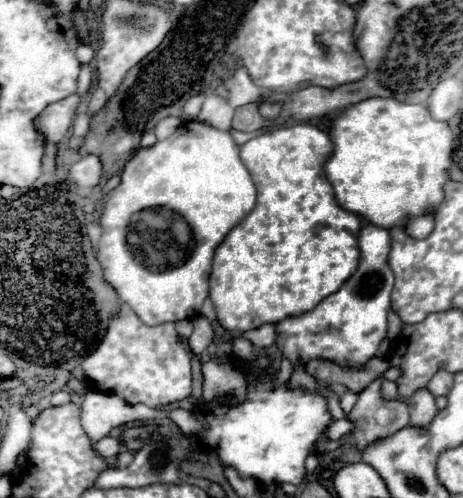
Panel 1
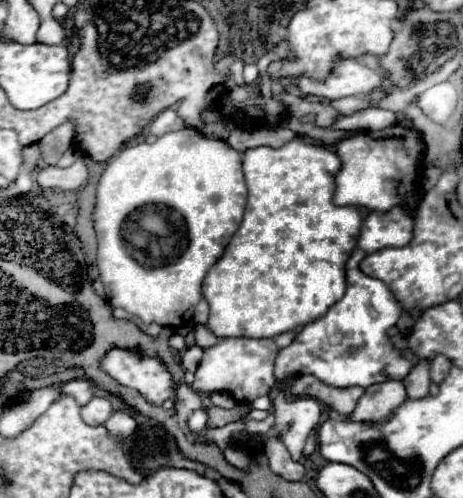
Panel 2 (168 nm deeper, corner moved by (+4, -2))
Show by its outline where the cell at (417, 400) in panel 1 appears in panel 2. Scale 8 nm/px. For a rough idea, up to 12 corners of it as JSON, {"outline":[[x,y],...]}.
{"outline":[[418,362],[404,378],[410,400],[428,396],[428,362]]}

